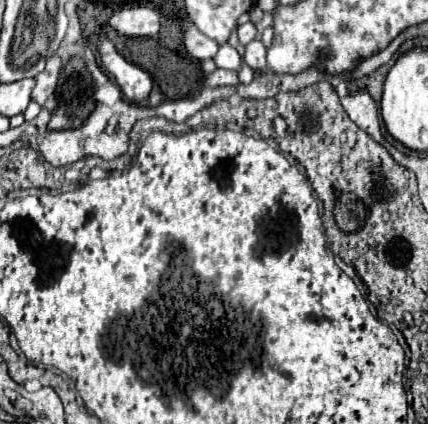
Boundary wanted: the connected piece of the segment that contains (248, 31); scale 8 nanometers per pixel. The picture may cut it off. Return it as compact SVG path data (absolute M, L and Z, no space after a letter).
M243 24L239 28L239 42L241 44L247 44L247 42L255 40L255 36L257 36L257 26L255 24Z

